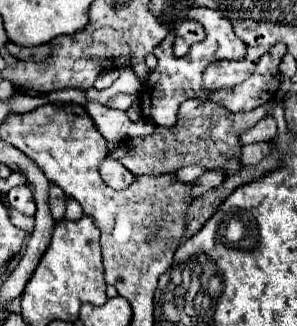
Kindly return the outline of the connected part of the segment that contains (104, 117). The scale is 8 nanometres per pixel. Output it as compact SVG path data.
M89 103L87 111L89 111L91 119L95 121L95 125L99 127L99 133L107 141L123 141L123 139L147 135L153 131L151 121L141 119L141 121L133 123L127 117L127 113L119 111L119 109L109 109L109 107L103 107L99 103Z

